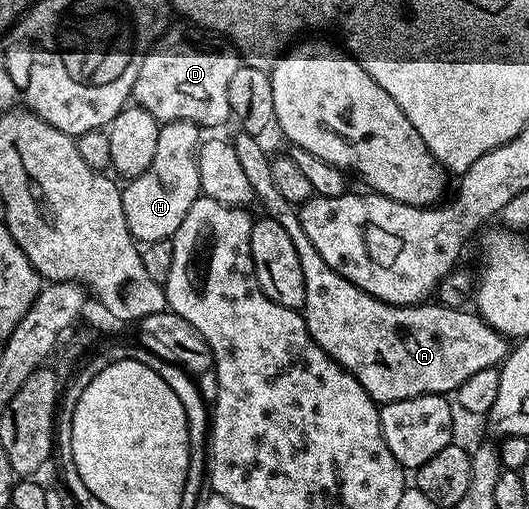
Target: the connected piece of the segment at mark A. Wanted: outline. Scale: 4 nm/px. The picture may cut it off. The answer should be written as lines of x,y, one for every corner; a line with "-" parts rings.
239,131
236,136
230,142
237,153
237,161
245,172
245,181
249,181
255,199
263,202
263,207
267,210
264,212
275,219
277,225
285,229
285,233
289,233
293,241
293,249
297,249
297,257
301,261
301,273
305,277
305,297
301,314
313,341
317,341
317,345
325,349
330,359
338,361
363,386
365,393
369,393
369,397
376,405
401,401
418,395
454,393
469,377
473,377
473,373
481,373
481,369
499,367
502,364
509,350
508,336
496,331
482,315
474,310
471,312
467,311
468,309
445,307
435,301
412,303
410,307
398,307
392,303
382,303
380,299
357,289
357,285
341,277
341,273
337,273
319,256
313,241
305,237
305,229
299,220
296,204
285,201
285,197
281,197
281,192
277,190
277,184
273,181
272,156
267,155
266,149
259,144
260,136
250,135
244,131

